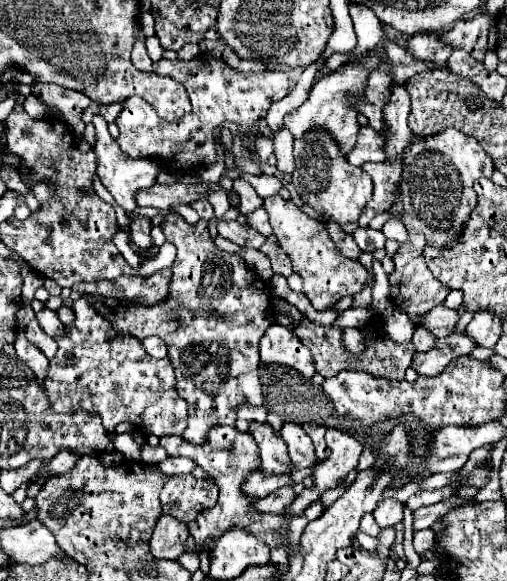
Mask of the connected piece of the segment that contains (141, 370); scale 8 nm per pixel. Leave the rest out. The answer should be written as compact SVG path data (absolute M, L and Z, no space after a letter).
M82 297L74 301L72 309L76 319L66 327L66 337L56 339L58 353L50 359L50 369L44 379L52 409L56 409L56 413L72 409L96 411L110 433L118 423L130 421L134 427L146 427L146 431L142 431L144 435L182 435L188 407L176 393L176 377L170 359L154 359L136 337L116 333L112 323L102 317L88 299Z

